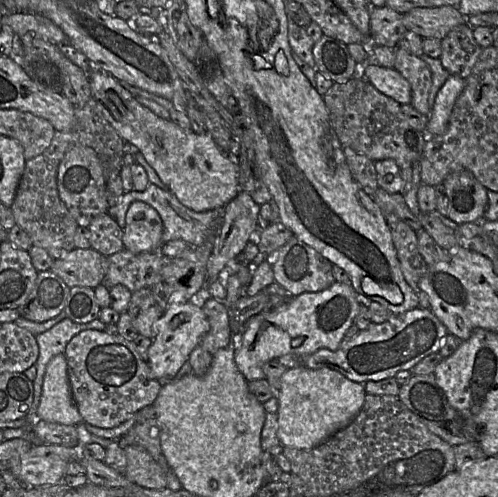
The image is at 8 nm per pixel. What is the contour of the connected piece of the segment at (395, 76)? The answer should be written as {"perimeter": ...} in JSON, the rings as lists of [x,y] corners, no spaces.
{"perimeter":[[[367,63],[362,66],[360,72],[362,77],[382,94],[394,99],[401,105],[411,104],[411,86],[394,68]]]}

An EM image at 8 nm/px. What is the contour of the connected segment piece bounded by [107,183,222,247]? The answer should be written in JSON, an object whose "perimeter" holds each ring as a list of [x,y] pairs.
{"perimeter":[[[151,183],[144,191],[132,190],[128,193],[124,193],[119,202],[110,207],[107,213],[121,228],[124,228],[127,210],[135,201],[144,202],[158,212],[163,223],[162,243],[170,240],[181,239],[187,242],[189,246],[197,247],[203,244],[216,228],[218,233],[220,233],[222,209],[195,212],[184,206],[169,190],[163,190]]]}

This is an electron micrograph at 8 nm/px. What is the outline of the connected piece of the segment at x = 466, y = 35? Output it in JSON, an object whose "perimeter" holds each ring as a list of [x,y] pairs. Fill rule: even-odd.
{"perimeter":[[[460,24],[441,40],[441,63],[450,73],[466,80],[482,51],[473,36],[473,27]]]}

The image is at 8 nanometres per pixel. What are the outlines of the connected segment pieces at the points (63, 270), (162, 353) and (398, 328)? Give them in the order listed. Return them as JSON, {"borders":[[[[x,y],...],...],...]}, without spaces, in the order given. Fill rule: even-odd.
{"borders":[[[[74,248],[61,258],[54,259],[50,270],[69,288],[81,286],[94,289],[104,281],[107,259],[92,248]]],[[[195,299],[185,303],[170,304],[156,322],[156,333],[148,349],[147,363],[152,377],[157,380],[172,379],[188,361],[190,353],[200,344],[208,330],[209,323],[203,308],[196,304]]],[[[416,307],[401,314],[391,313],[383,323],[371,323],[353,339],[343,339],[336,350],[322,348],[313,354],[298,357],[307,368],[330,368],[364,384],[395,377],[399,371],[411,370],[424,357],[439,352],[447,334],[445,325],[430,309]]]]}

